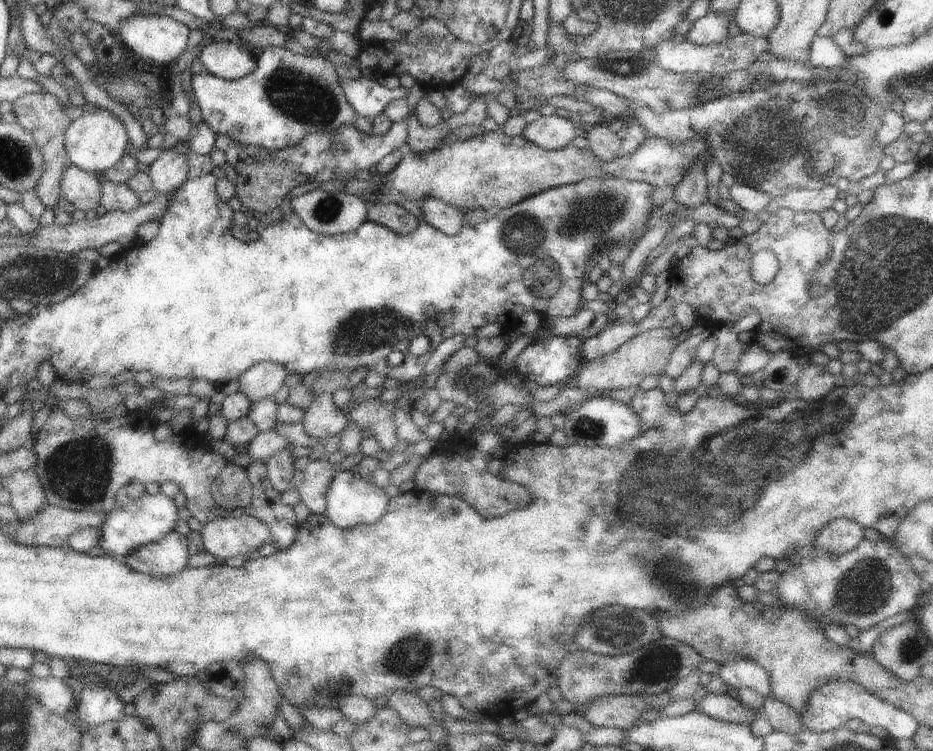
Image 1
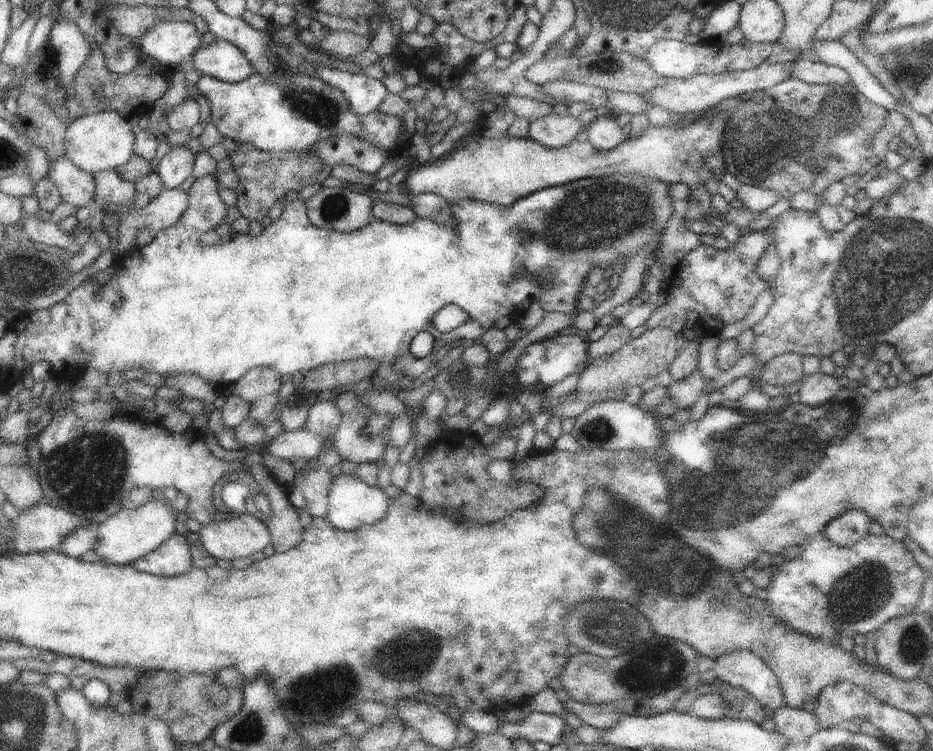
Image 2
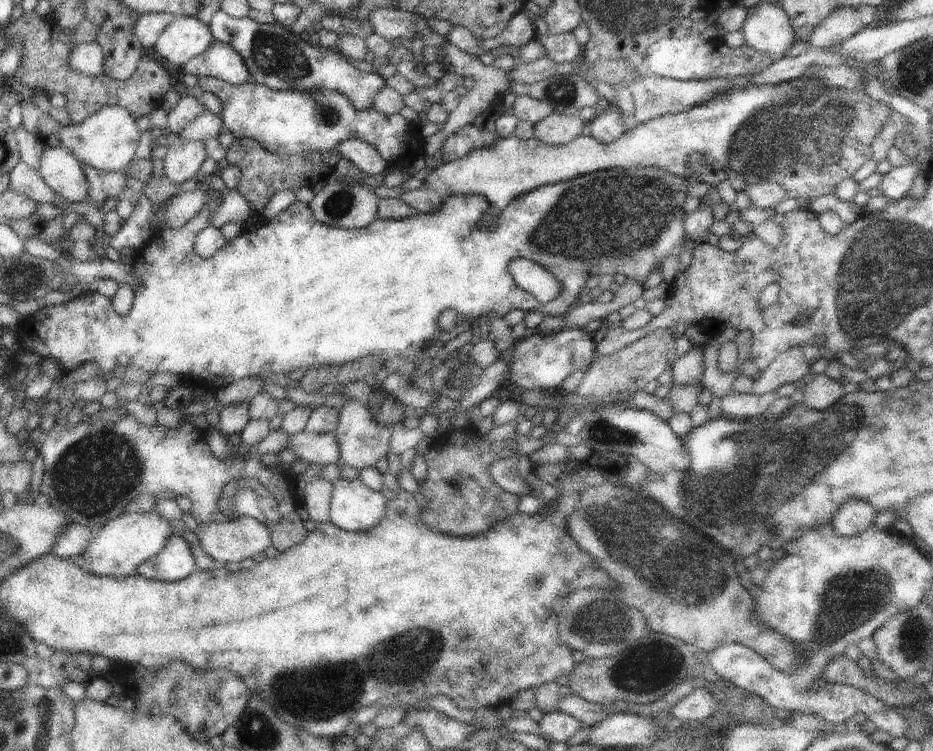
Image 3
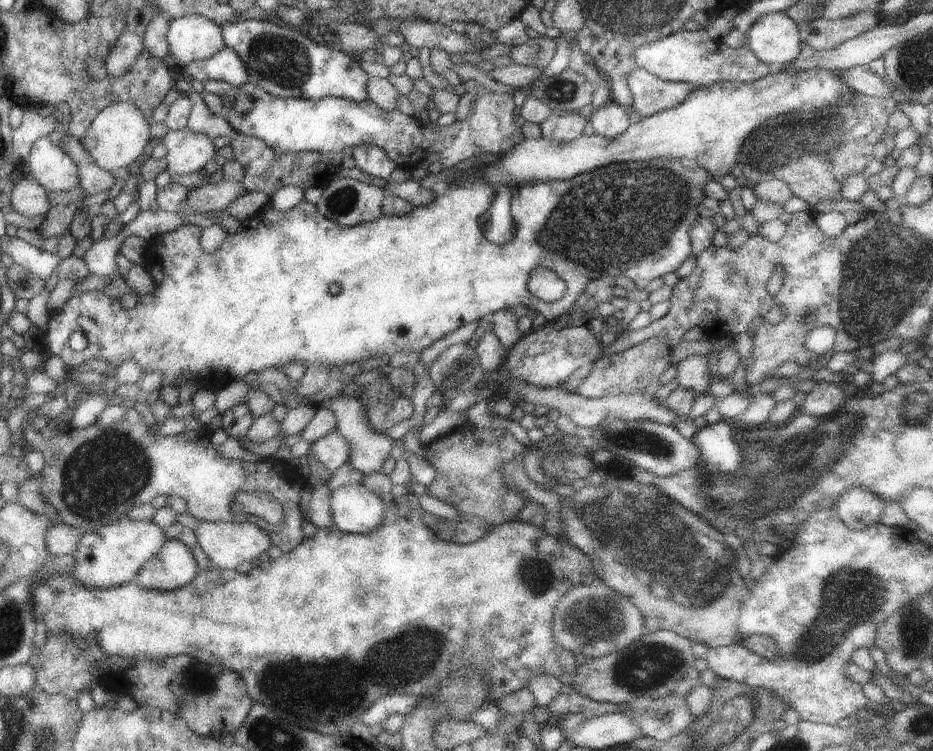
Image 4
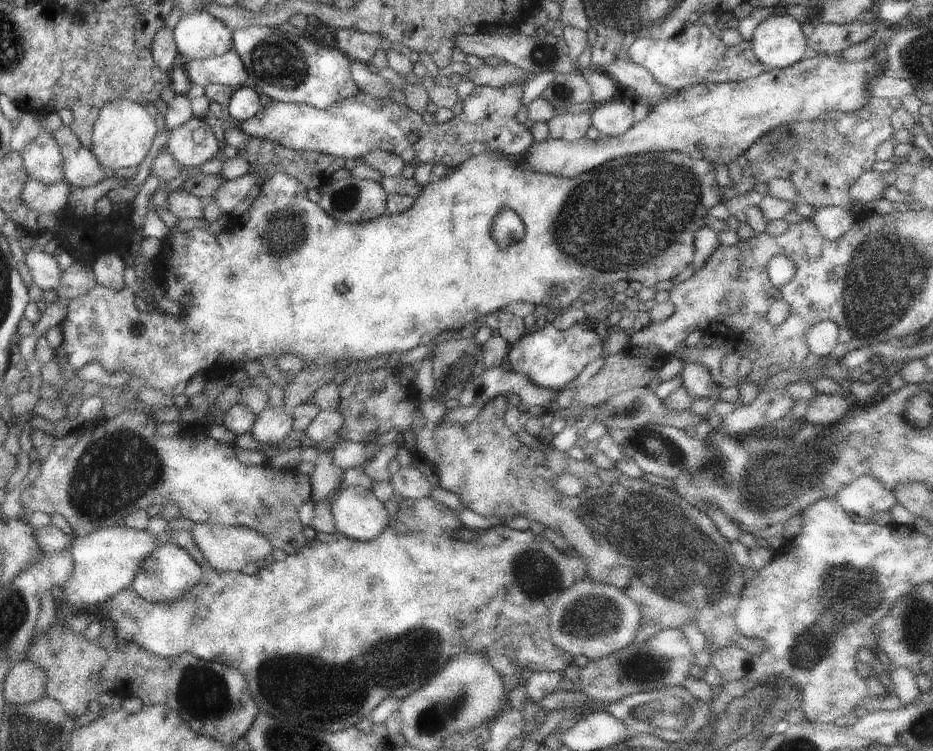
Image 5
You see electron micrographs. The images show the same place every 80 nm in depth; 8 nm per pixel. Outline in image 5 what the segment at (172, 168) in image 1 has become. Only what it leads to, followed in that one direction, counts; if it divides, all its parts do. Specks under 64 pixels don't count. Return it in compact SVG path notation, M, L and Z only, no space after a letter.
M193 116L170 132L164 150L170 153L176 162L189 169L197 171L219 151L214 133L206 122L198 117Z

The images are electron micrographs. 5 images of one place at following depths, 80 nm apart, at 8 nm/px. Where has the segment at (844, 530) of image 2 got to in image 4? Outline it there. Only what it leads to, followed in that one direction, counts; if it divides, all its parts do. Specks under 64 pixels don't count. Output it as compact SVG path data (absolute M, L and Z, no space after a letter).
M850 488L846 494L838 497L835 508L848 528L859 531L878 523L885 504L874 494L864 496L866 488Z

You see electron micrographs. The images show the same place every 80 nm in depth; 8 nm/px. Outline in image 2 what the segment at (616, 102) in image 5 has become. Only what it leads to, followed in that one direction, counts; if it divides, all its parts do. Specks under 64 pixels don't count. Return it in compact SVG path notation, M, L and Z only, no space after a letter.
M616 115L597 117L592 124L586 125L587 141L599 151L611 151L624 142L625 134L616 122Z

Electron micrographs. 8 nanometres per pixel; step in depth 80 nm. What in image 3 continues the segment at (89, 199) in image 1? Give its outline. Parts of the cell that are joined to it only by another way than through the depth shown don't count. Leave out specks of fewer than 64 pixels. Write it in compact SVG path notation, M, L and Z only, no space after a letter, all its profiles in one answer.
M44 142L39 174L68 203L88 200L88 179L79 160L66 147L52 147Z

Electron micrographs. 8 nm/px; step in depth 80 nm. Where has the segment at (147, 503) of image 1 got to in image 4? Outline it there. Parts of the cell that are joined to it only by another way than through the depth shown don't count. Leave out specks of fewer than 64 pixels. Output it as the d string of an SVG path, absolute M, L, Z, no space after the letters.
M121 518L84 534L72 555L75 562L74 573L88 588L110 588L133 582L141 568L162 550L166 542L162 528L154 522Z

